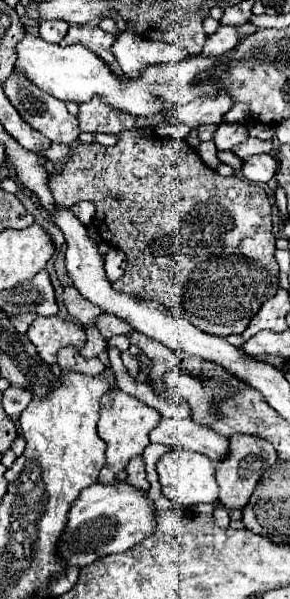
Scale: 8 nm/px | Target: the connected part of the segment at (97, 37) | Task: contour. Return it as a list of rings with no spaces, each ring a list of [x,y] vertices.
[[[72,25],[72,27],[68,29],[68,33],[66,33],[66,37],[60,41],[60,45],[74,45],[74,43],[80,43],[80,45],[88,47],[90,51],[94,51],[100,59],[104,59],[104,61],[116,71],[116,75],[122,75],[118,63],[114,63],[114,55],[110,53],[110,47],[112,47],[114,39],[116,39],[116,35],[106,33],[106,31],[102,31],[100,27]]]

